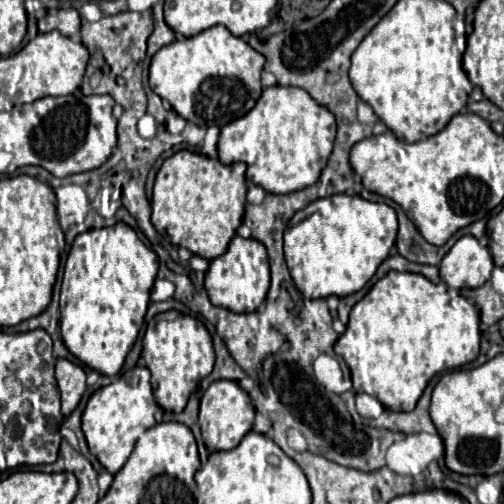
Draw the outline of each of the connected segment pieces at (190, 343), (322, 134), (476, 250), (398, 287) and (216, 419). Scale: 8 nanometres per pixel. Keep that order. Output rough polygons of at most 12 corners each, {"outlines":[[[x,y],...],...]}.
{"outlines":[[[170,310],[148,322],[142,358],[162,410],[182,412],[212,372],[206,326]],[[264,88],[220,130],[218,158],[266,192],[316,184],[336,118],[302,88]],[[462,236],[440,262],[450,288],[490,280],[488,246]],[[388,272],[334,352],[356,394],[410,412],[476,360],[480,314]],[[232,380],[202,394],[190,429],[201,464],[252,430],[250,396]]]}

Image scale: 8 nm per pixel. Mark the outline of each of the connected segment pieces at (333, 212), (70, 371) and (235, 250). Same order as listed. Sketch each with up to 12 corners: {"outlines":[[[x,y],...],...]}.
{"outlines":[[[334,194],[292,216],[284,258],[306,298],[362,290],[396,212]],[[56,362],[62,414],[70,416],[86,390],[86,374]],[[234,236],[210,262],[214,306],[254,312],[266,300],[264,244]]]}

